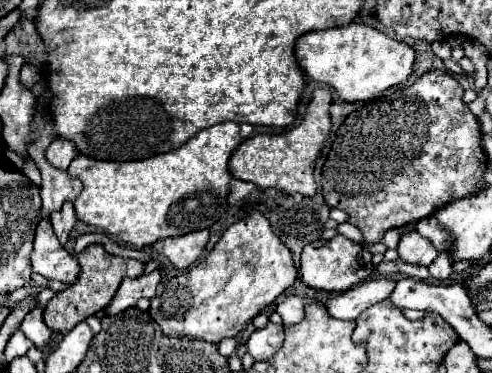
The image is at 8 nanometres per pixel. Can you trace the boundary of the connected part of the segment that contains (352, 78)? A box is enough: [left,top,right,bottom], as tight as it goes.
[296,24,416,102]

